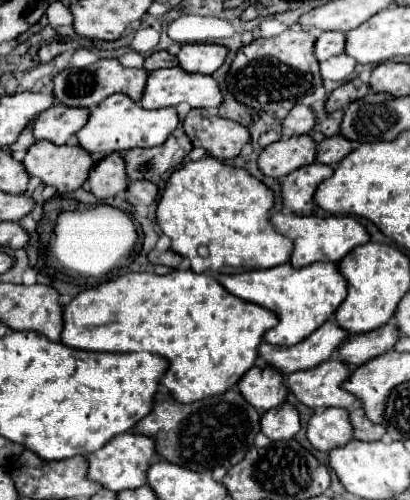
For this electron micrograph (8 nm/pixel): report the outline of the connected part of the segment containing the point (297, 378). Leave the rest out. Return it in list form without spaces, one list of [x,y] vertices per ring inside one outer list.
[[[329,359],[311,371],[295,371],[287,375],[287,385],[293,395],[307,407],[327,409],[327,407],[353,407],[359,403],[341,383],[351,375],[351,369],[341,359]]]

